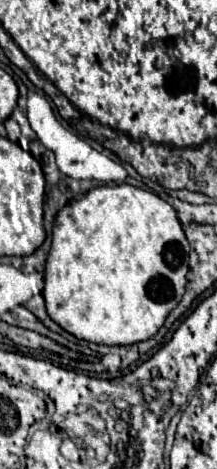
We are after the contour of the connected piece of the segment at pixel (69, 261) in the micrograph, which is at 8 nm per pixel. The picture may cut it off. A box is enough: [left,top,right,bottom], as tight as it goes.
[43,183,189,345]

